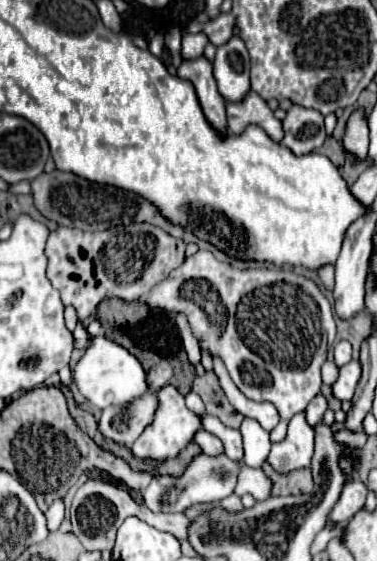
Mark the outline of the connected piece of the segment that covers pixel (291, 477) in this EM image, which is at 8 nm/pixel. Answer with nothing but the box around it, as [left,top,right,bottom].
[262,462,312,496]

